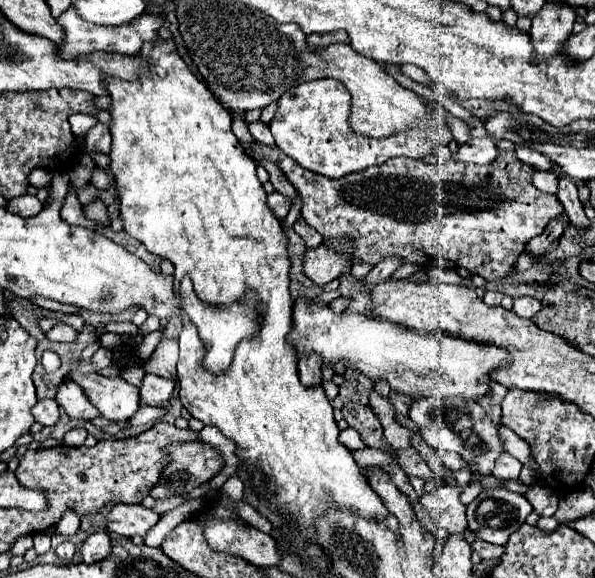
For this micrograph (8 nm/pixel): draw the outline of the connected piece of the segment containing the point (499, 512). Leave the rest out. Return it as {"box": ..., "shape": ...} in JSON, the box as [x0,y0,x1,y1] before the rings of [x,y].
{"box":[466,488,532,546],"shape":[[[482,488],[482,492],[468,504],[466,518],[468,518],[468,528],[476,534],[476,538],[496,546],[506,546],[510,534],[514,534],[514,530],[518,530],[524,524],[530,512],[532,506],[524,496],[504,488]]]}

